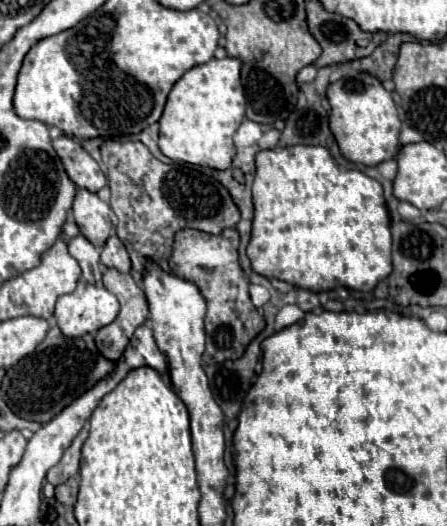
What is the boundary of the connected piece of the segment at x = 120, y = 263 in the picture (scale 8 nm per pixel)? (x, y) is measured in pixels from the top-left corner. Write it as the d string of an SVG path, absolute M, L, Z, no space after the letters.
M112 234L108 238L108 242L104 244L102 254L100 254L100 260L102 260L104 266L114 268L118 272L130 272L130 268L132 268L130 258L128 258L128 252L126 252L124 244L118 240L116 234Z

